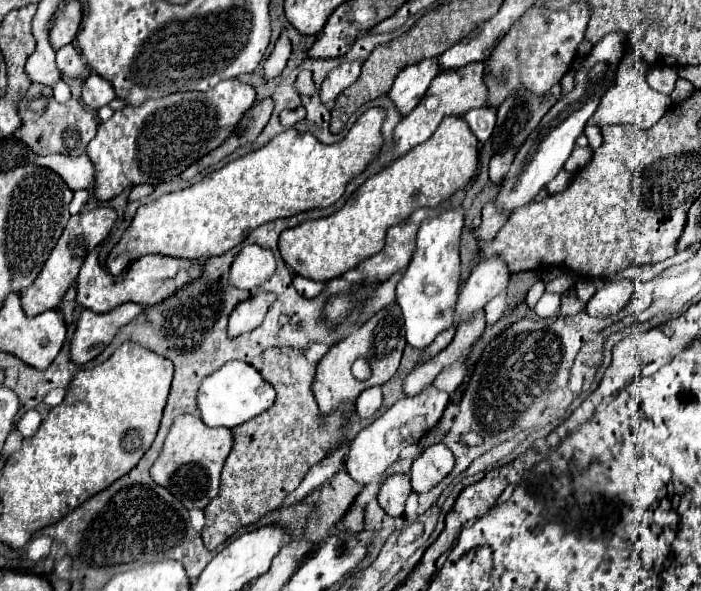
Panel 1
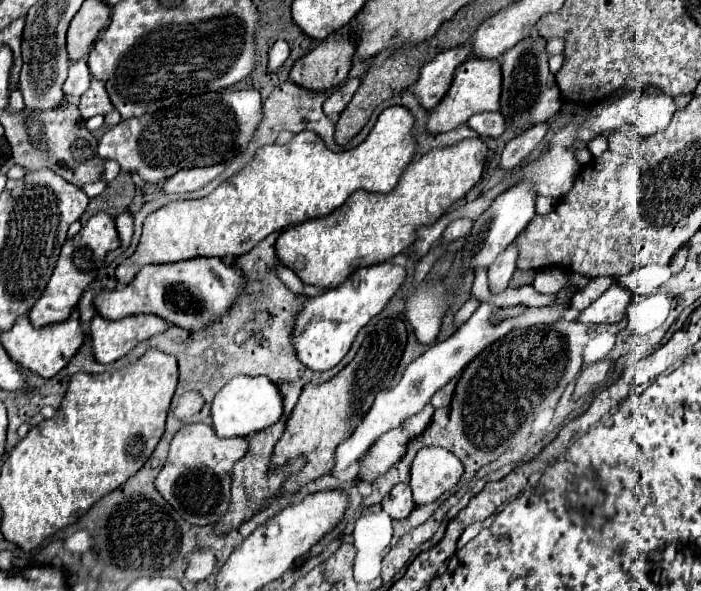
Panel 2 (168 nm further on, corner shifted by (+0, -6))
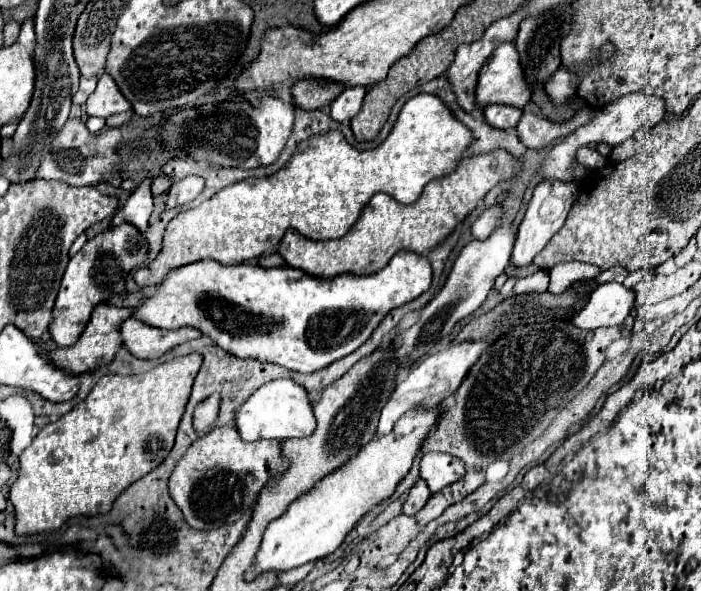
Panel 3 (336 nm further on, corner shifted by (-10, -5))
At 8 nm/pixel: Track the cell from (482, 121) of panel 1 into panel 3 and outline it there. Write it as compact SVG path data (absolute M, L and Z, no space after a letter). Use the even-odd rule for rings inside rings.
M507 105L485 107L485 121L497 129L515 127L519 117L521 117L521 109L517 109L517 107L507 107Z

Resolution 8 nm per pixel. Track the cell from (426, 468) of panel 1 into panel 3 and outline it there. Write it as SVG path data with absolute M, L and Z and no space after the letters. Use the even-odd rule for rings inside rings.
M425 453L421 457L421 479L429 485L431 493L455 483L465 475L461 459L447 453Z

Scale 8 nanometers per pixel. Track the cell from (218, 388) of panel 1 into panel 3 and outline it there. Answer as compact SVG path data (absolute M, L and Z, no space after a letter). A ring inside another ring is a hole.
M275 379L259 387L237 411L237 429L243 441L277 439L285 441L291 437L307 437L315 431L315 415L309 395L293 379Z

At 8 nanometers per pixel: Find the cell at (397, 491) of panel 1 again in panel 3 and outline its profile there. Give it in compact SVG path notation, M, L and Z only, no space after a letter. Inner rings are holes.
M419 479L413 485L413 489L409 491L409 497L407 497L405 505L403 505L403 513L405 515L415 515L419 509L425 507L425 503L429 501L429 497L431 497L431 491L429 491L427 483L423 479Z

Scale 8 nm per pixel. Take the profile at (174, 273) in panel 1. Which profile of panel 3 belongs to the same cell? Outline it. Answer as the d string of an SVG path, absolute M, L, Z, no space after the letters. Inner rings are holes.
M399 251L385 269L373 275L359 277L343 273L333 279L313 277L301 269L291 267L263 269L249 263L227 267L217 261L205 259L171 271L167 279L155 287L155 293L147 297L145 303L135 311L133 317L161 329L179 329L191 325L235 357L251 357L277 363L297 373L313 373L361 347L391 309L413 301L423 291L427 291L431 287L431 277L433 269L429 259L413 251Z

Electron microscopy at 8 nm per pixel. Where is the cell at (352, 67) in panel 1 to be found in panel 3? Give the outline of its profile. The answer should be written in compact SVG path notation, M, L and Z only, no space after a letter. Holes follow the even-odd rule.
M345 87L345 91L331 103L331 111L329 111L331 119L349 121L361 109L363 97L365 97L365 89Z

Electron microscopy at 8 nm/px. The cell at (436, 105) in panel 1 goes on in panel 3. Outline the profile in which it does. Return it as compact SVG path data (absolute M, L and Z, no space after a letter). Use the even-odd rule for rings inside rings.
M501 43L479 73L477 105L487 107L493 103L503 103L523 109L529 99L531 89L523 79L515 43Z

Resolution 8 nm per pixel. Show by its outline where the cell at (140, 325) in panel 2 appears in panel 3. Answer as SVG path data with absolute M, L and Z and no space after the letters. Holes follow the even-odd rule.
M127 319L121 327L123 343L125 347L139 359L157 359L171 351L173 347L201 337L199 329L193 327L181 327L175 331L167 329L155 329L143 321L137 319Z

